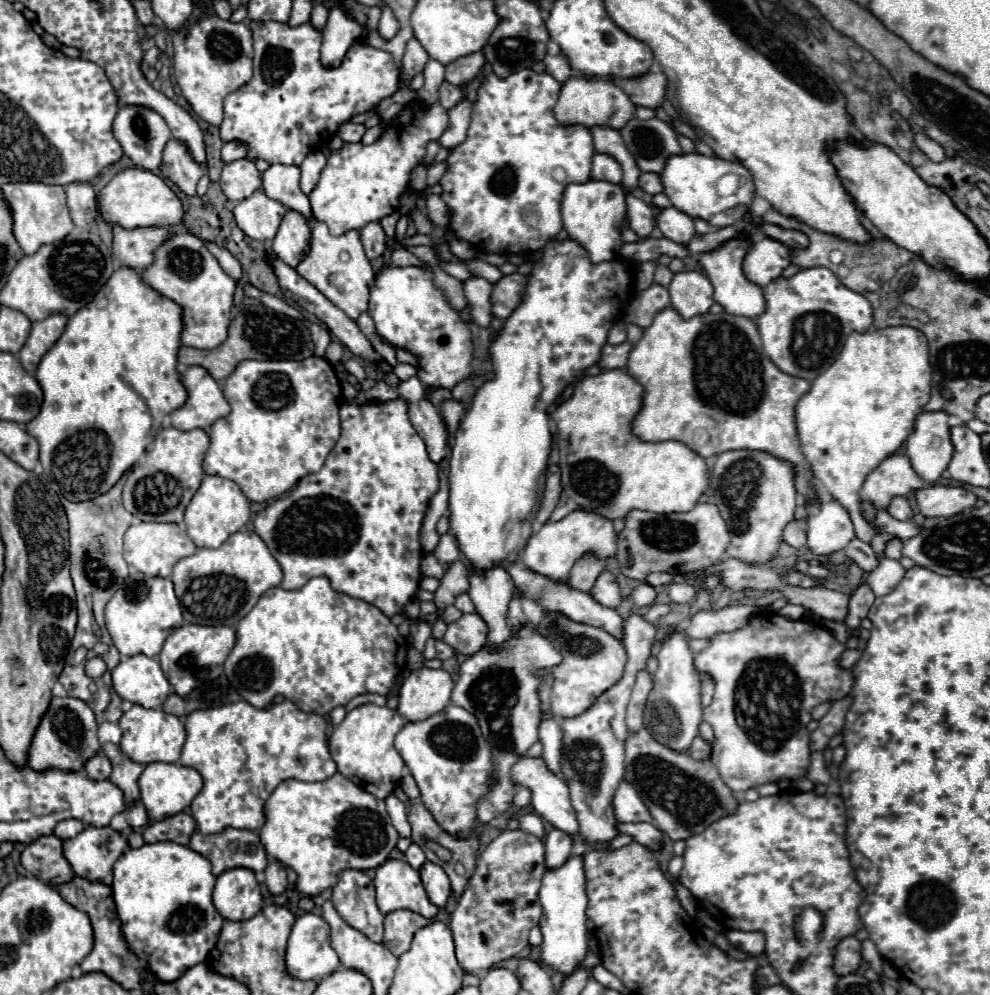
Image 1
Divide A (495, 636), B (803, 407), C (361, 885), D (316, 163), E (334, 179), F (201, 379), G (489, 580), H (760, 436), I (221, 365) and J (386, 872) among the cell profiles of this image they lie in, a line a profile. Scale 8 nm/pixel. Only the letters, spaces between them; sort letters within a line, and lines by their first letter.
A G
B
C
D
E
F
H
I
J

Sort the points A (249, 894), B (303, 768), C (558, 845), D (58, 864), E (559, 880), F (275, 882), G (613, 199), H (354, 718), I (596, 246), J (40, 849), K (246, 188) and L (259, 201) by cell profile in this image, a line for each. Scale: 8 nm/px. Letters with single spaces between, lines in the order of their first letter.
A
B
C
D J
E
F
G I
H
K
L

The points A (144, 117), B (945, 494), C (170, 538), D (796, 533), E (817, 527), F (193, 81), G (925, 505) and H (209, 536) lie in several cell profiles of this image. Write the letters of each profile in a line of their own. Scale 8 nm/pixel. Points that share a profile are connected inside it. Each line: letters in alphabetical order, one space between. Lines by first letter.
A
B G
C
D
E
F
H

